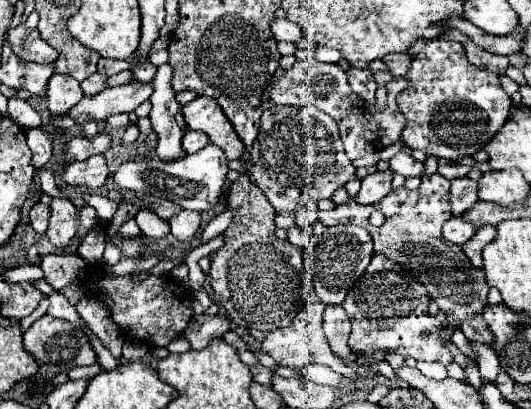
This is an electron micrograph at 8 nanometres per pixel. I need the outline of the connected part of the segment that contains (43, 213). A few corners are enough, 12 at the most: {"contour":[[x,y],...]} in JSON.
{"contour":[[33,205],[29,219],[37,233],[49,225],[49,205]]}

